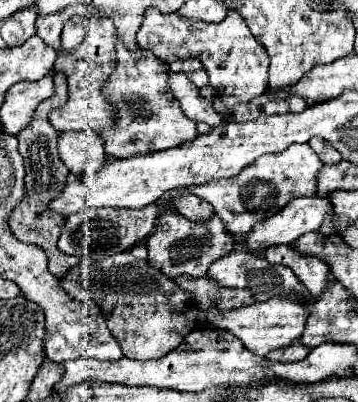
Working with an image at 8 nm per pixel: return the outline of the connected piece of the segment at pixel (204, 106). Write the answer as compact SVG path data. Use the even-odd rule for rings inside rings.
M168 71L168 87L174 93L176 101L180 103L182 113L192 121L204 121L208 125L220 125L222 119L216 115L212 107L212 99L204 99L200 95L200 89L184 75L184 73L172 73Z

